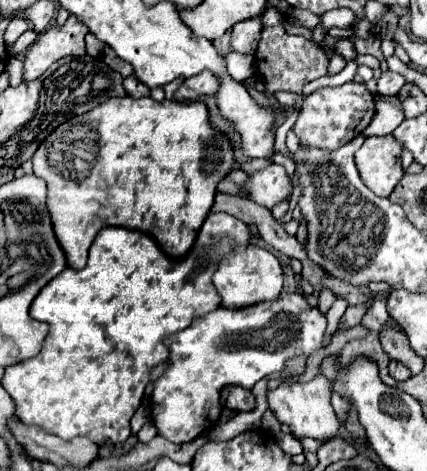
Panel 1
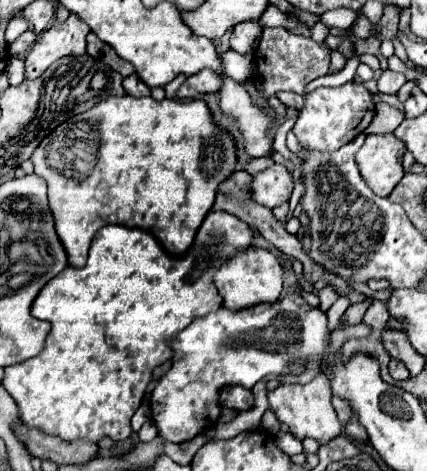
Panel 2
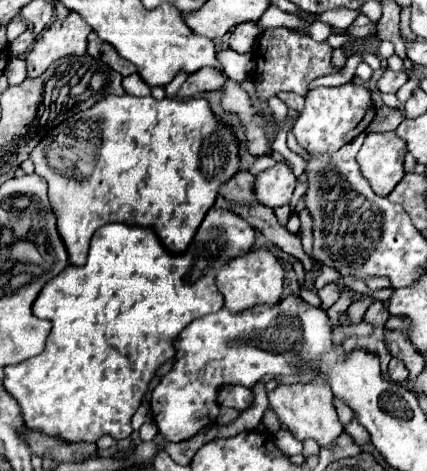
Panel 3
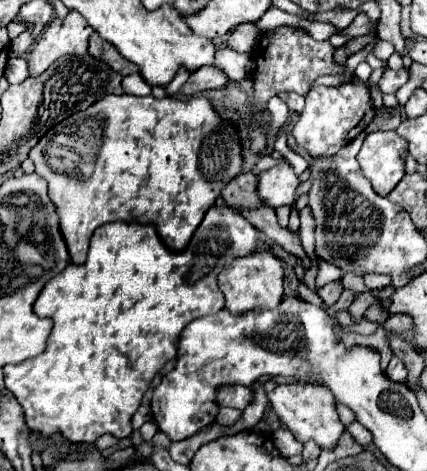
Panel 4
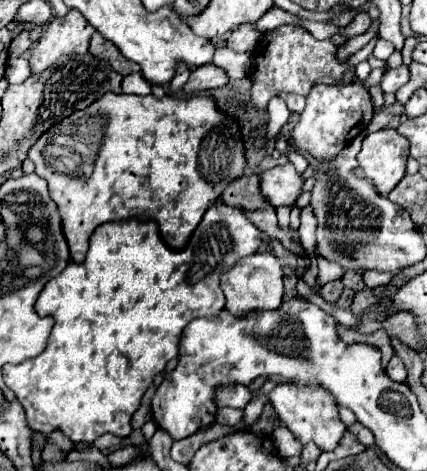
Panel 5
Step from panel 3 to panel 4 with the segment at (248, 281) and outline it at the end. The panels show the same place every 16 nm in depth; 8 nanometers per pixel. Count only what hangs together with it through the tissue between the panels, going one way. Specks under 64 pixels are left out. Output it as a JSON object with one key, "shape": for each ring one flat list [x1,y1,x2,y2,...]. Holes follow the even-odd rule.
{"shape":[[256,250,252,252,252,256,240,258,232,262,228,268,224,268,224,272,220,272,218,276,218,284,226,298,226,308,232,314,242,314,258,306,276,308,282,300,282,278,284,278,284,270,278,258,268,250]]}

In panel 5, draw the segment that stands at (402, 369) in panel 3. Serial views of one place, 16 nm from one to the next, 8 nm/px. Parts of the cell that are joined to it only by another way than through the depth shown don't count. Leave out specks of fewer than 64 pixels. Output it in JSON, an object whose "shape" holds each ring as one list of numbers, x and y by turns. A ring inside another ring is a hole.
{"shape":[[392,356,392,360,388,362,386,374,396,382,406,382,406,368,404,368,404,364,400,360,396,360,396,356]]}

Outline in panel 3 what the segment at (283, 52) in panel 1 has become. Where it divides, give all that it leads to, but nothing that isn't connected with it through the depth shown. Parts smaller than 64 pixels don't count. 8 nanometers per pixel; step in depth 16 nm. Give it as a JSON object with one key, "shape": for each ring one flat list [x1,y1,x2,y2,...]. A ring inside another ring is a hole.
{"shape":[[270,28,262,32,258,44,258,58,262,58,264,68,256,68,256,92,260,100,268,100,270,96,286,90,296,94,306,94,306,86,326,74,336,72,330,62,332,48,328,42,314,42,308,36,294,34,288,28]]}

